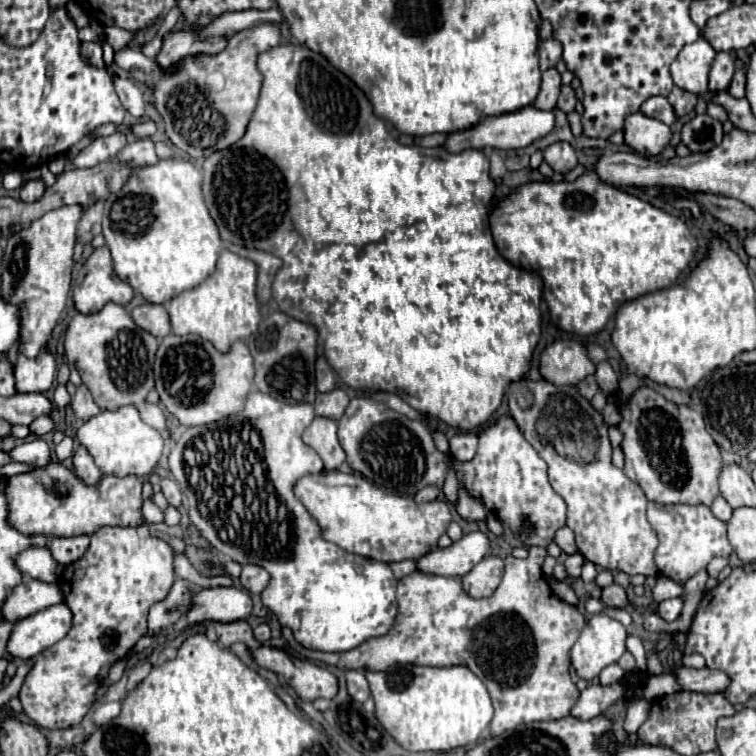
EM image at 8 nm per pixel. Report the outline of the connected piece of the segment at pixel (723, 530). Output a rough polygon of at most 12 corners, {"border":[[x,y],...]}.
{"border":[[647,502],[655,564],[677,584],[729,558],[709,508]]}

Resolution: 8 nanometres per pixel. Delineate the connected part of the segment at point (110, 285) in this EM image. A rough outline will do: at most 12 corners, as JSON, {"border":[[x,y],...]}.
{"border":[[107,246],[85,260],[73,290],[81,314],[131,302],[133,288],[113,272]]}

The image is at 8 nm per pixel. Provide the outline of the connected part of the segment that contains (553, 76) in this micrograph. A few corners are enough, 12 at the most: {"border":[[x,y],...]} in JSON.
{"border":[[555,68],[543,72],[539,96],[533,106],[553,110],[561,90]]}

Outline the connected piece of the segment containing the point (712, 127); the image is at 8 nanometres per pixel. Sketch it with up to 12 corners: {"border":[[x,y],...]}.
{"border":[[703,114],[683,126],[691,152],[721,144],[721,122]]}

